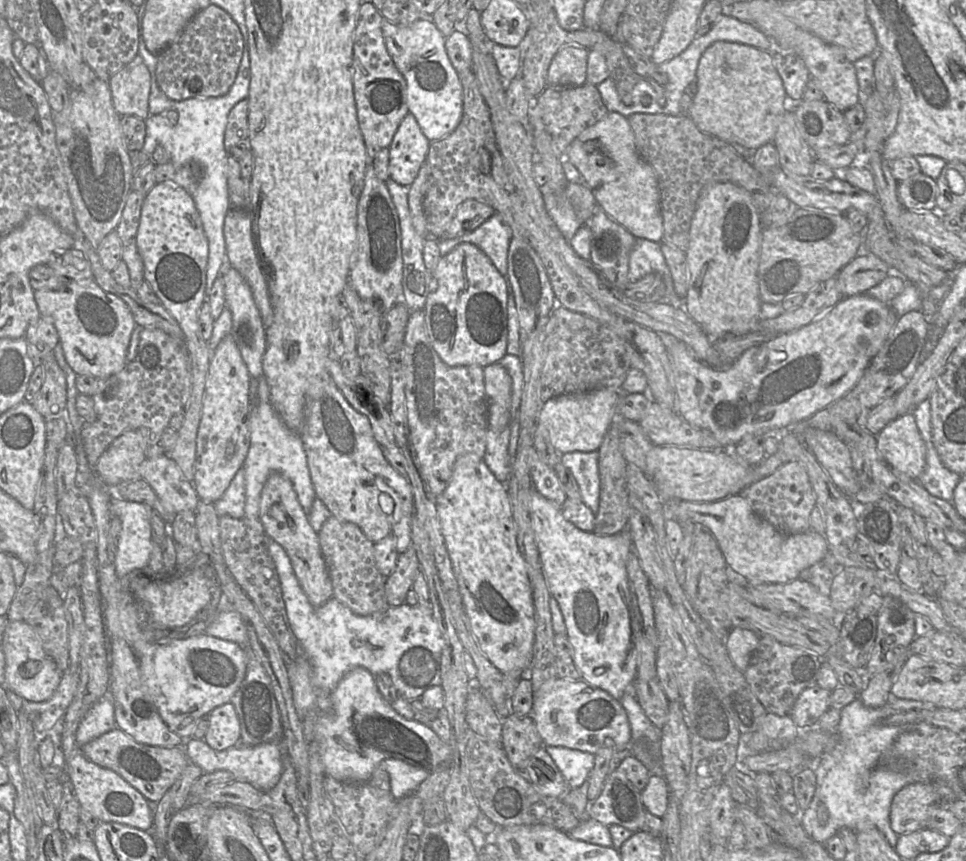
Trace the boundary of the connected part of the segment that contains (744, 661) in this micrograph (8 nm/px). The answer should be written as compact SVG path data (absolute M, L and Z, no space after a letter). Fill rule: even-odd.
M733 627L726 638L725 647L735 667L745 672L759 643L759 636L748 629Z

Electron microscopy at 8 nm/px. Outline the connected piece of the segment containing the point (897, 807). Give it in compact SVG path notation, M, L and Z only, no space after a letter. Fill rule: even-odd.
M932 783L908 784L892 800L890 827L898 835L924 829L937 807L939 796Z

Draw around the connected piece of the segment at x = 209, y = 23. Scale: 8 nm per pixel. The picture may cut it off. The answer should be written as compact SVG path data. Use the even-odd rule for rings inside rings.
M210 4L196 13L177 40L157 55L157 85L173 101L223 96L235 81L243 49L237 24L226 11Z

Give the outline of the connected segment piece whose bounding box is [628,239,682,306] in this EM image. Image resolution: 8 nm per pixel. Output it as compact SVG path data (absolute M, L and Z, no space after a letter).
M637 239L629 257L628 282L635 283L650 273L658 273L666 286L665 297L658 303L681 305L676 296L670 270L661 251L661 244L646 239Z

